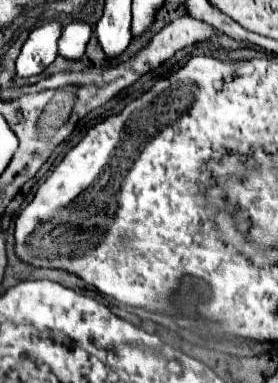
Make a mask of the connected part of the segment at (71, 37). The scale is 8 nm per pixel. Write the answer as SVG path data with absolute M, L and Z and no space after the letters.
M72 22L64 26L62 36L58 40L58 56L64 60L80 60L86 52L86 44L90 40L92 28L84 22Z

